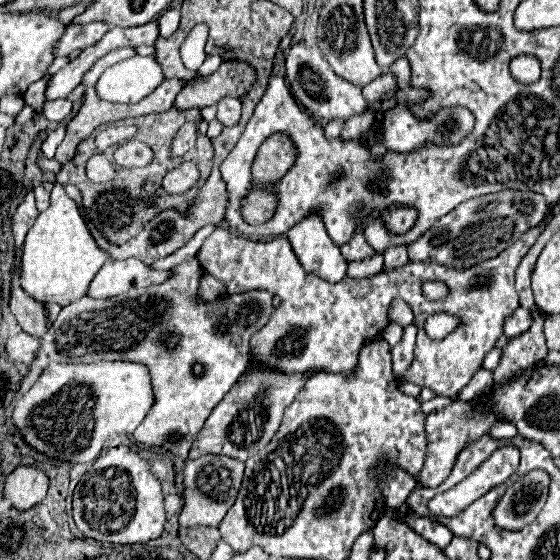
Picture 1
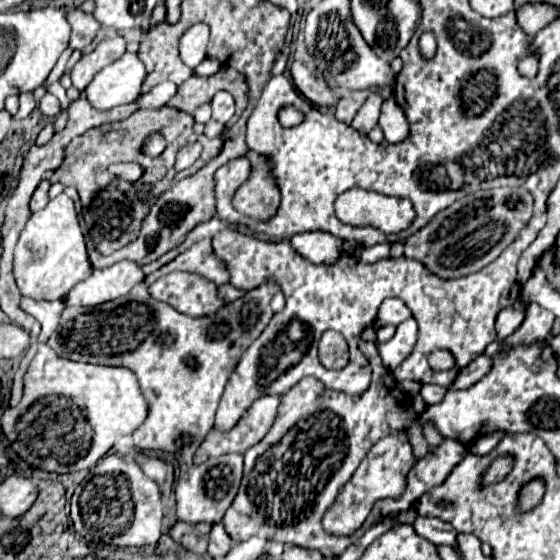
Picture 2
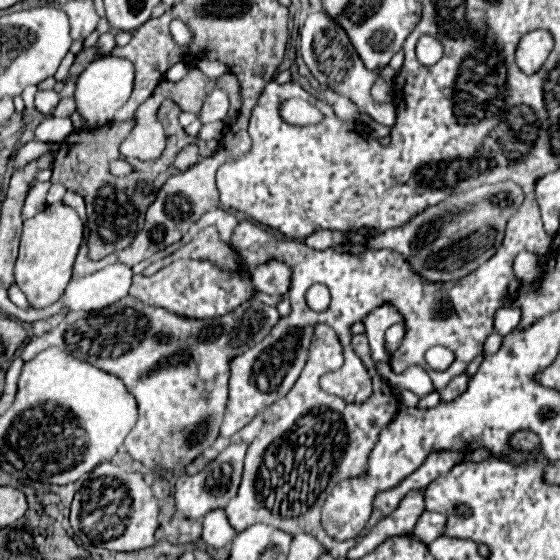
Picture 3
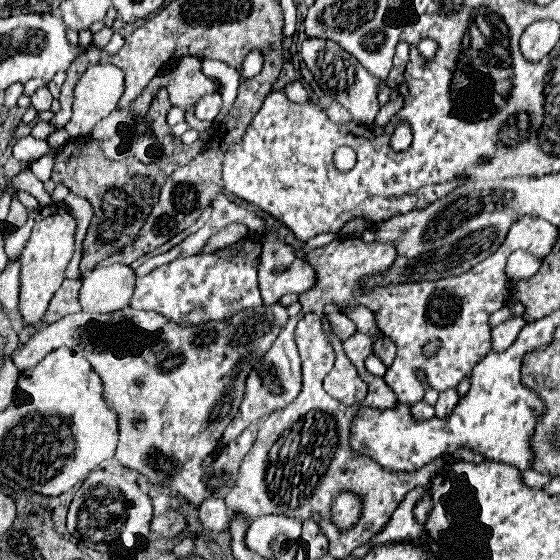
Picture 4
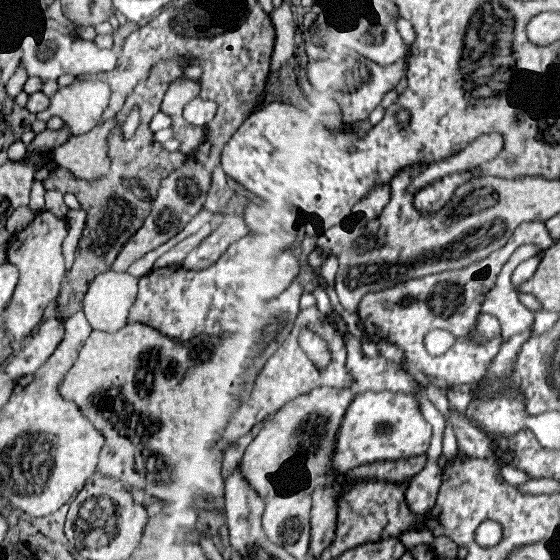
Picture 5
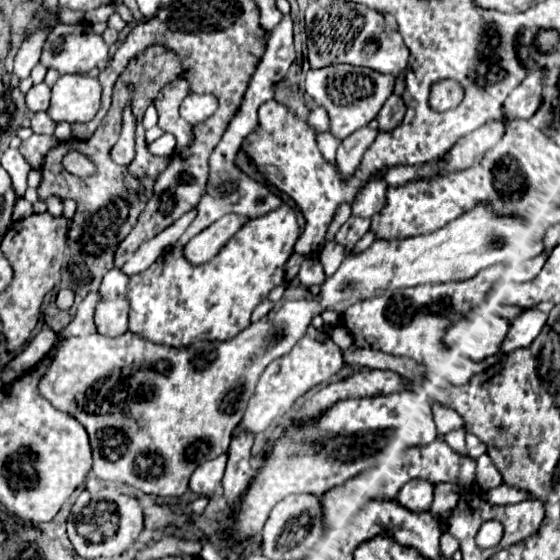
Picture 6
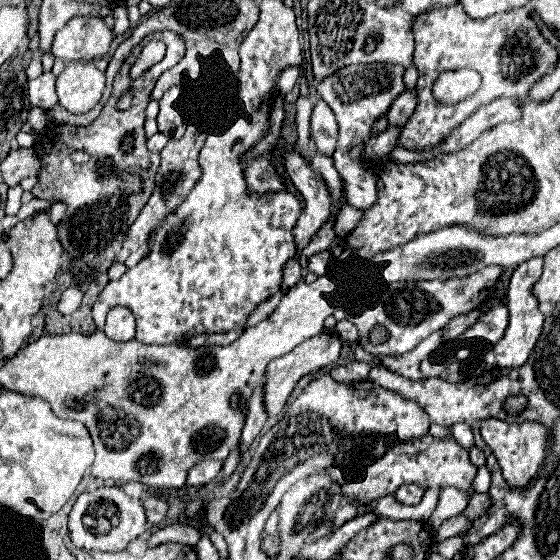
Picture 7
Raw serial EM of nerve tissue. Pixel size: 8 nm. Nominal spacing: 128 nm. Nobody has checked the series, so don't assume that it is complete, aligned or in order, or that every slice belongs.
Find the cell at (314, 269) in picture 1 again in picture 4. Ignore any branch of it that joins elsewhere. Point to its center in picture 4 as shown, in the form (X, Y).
(322, 240)

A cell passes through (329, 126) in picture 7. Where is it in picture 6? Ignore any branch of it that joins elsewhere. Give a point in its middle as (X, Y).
(319, 120)

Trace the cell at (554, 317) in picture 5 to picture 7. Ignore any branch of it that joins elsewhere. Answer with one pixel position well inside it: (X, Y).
(525, 323)

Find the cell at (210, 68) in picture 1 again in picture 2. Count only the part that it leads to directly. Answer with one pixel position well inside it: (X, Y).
(209, 67)

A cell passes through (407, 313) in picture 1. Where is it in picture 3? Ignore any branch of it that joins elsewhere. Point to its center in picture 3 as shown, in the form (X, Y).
(385, 317)

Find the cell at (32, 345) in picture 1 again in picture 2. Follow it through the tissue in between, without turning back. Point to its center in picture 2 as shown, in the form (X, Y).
(10, 342)

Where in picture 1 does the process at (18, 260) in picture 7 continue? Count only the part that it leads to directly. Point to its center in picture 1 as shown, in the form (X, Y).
(59, 259)

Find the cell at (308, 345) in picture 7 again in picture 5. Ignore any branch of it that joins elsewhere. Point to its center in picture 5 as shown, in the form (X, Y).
(290, 374)

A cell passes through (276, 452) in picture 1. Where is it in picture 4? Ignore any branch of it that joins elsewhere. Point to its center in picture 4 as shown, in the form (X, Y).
(320, 463)

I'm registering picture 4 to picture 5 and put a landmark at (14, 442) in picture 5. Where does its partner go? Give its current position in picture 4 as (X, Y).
(17, 436)

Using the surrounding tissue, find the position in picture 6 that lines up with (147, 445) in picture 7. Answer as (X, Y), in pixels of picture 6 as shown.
(145, 449)

